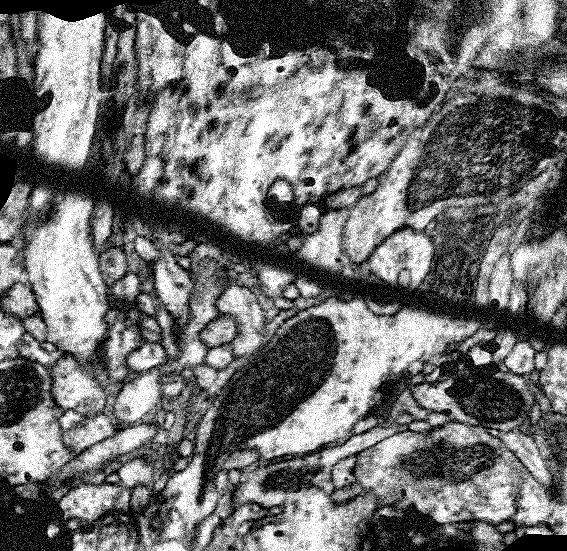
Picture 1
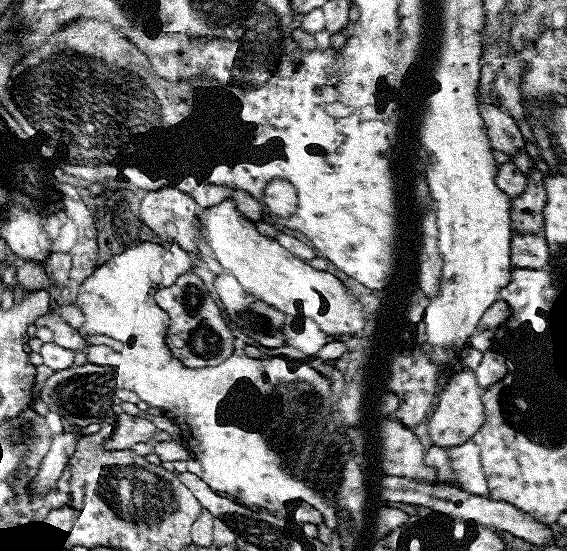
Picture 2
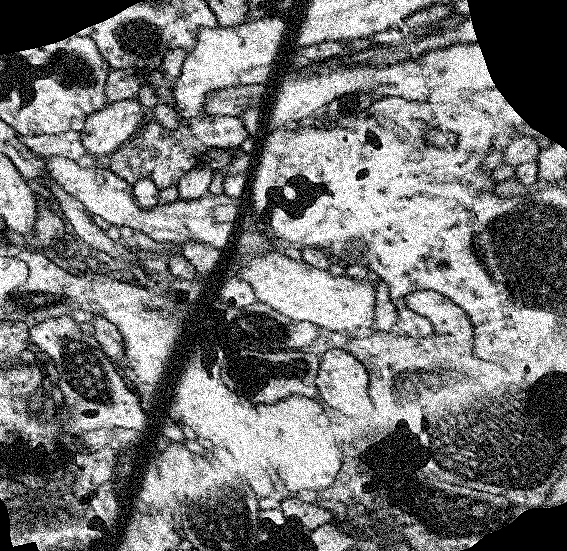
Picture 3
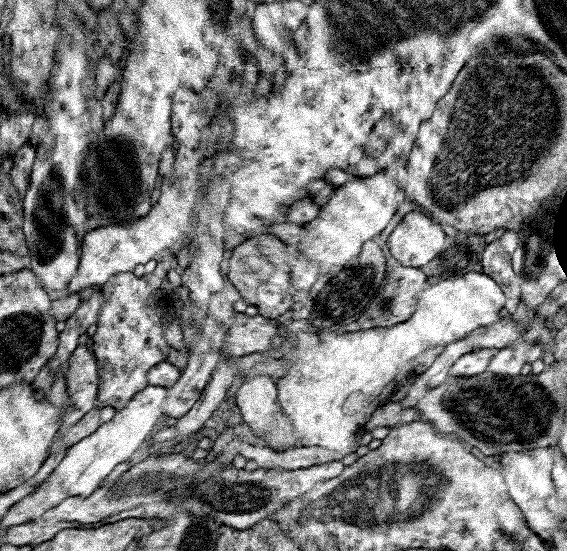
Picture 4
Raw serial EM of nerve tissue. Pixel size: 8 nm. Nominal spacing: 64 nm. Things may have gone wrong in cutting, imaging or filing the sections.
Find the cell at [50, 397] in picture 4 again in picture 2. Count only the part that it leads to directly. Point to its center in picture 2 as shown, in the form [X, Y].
[493, 368]

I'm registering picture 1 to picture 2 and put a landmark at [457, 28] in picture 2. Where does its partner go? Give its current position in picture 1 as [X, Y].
[58, 62]

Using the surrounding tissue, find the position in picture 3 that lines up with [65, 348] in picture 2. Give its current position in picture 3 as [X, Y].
[279, 513]

